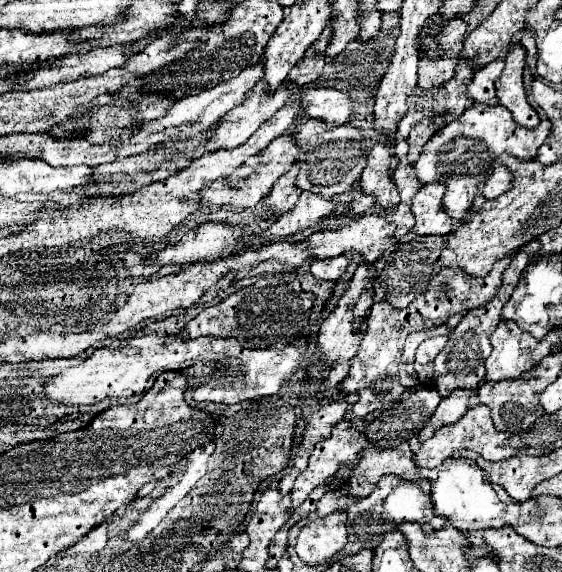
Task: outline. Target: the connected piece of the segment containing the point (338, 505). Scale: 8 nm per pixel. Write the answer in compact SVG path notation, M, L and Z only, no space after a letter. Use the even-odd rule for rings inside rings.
M383 476L379 480L379 484L375 486L375 490L363 498L363 500L351 500L341 492L329 492L325 494L319 502L317 502L317 516L329 516L335 510L343 510L347 512L347 530L349 530L349 542L347 546L341 550L339 556L353 556L365 548L375 550L379 546L379 538L387 532L391 532L391 522L395 526L403 524L403 522L421 522L421 524L431 524L435 530L443 528L447 524L445 518L439 518L433 514L433 504L431 504L431 496L429 496L429 480L403 480L395 476ZM353 522L359 522L359 540L353 542Z

